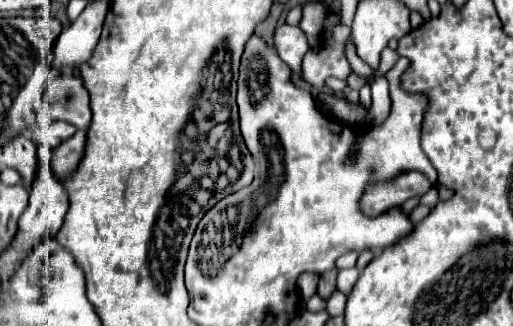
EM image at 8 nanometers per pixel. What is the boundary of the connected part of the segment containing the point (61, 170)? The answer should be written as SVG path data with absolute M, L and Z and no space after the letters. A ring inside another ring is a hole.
M86 129L76 131L72 139L64 141L54 153L52 153L52 167L56 175L60 175L62 181L68 181L72 173L76 171L76 165L80 163L84 155L84 145L86 145Z

